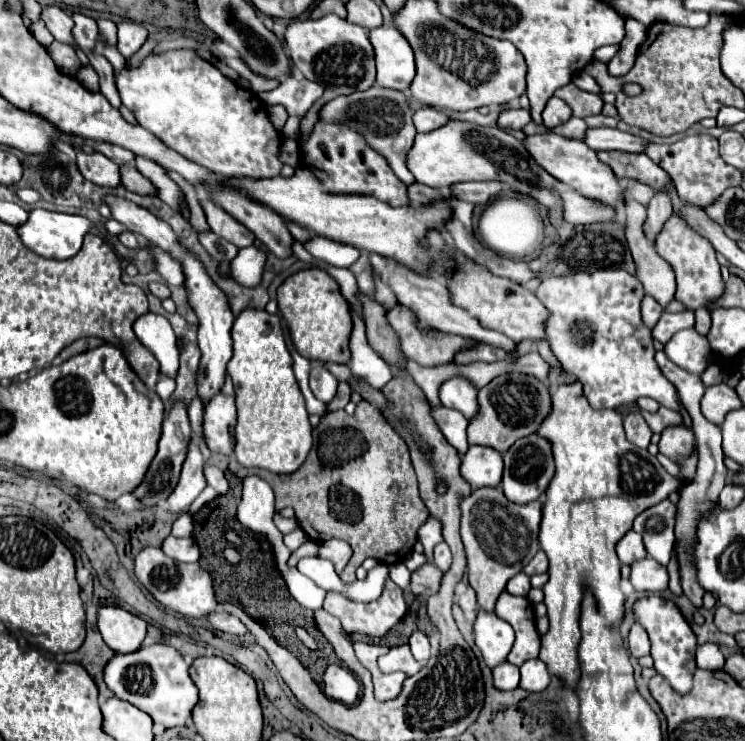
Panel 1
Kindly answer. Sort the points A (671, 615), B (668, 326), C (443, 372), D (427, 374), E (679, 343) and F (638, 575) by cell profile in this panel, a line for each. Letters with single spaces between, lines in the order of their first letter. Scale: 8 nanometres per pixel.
A
B
C D
E
F

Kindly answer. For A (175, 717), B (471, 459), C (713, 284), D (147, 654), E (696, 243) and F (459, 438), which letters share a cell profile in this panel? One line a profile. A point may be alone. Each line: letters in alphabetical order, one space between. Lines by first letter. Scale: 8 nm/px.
A D
B
C E
F

